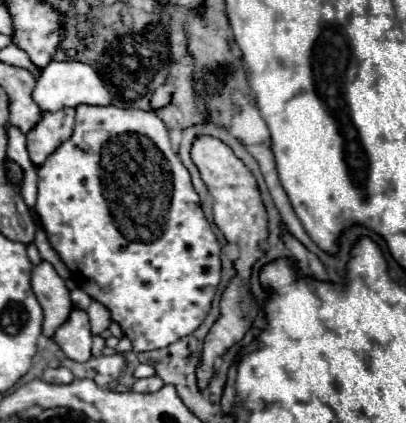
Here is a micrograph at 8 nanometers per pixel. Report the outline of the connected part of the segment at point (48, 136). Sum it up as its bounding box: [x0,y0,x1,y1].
[28,108,74,166]

